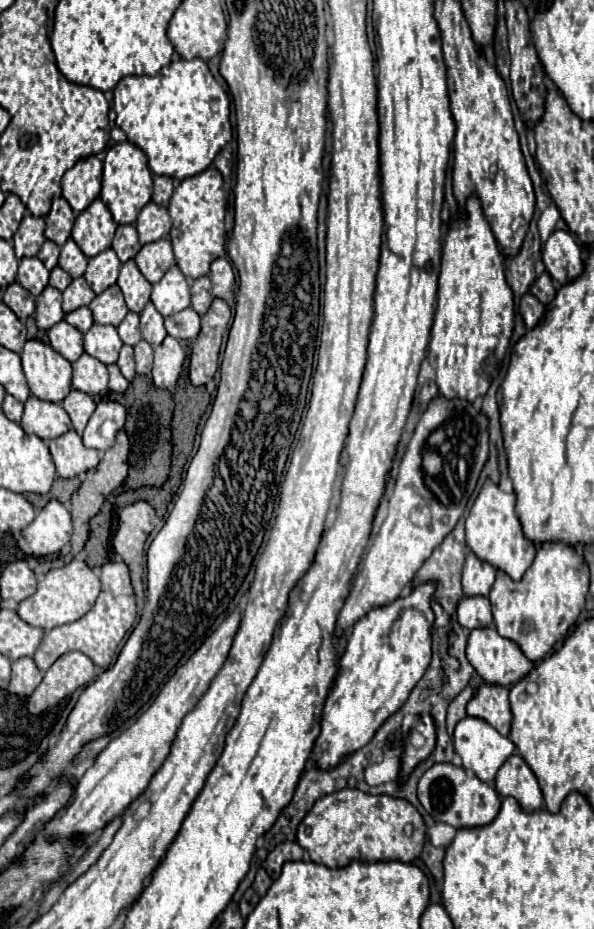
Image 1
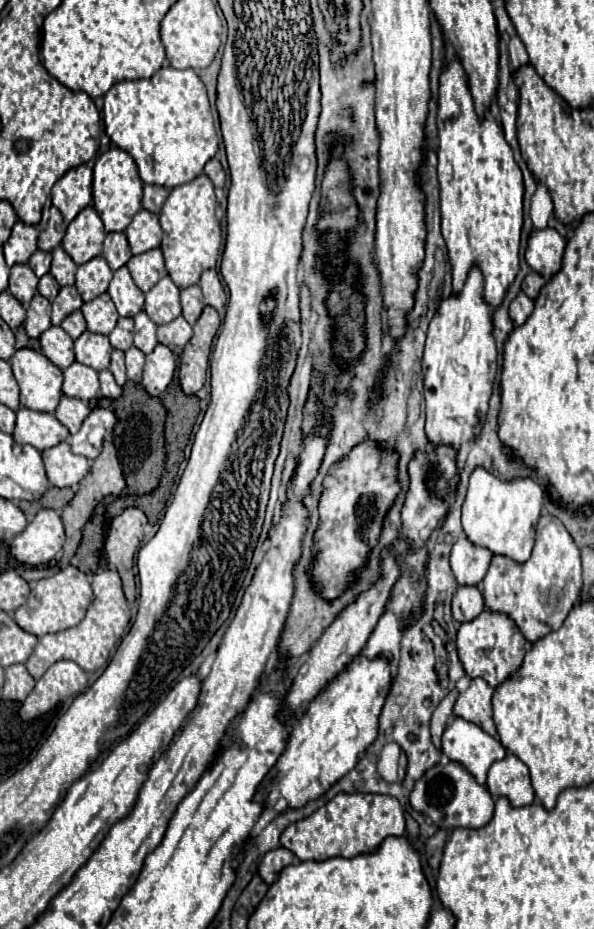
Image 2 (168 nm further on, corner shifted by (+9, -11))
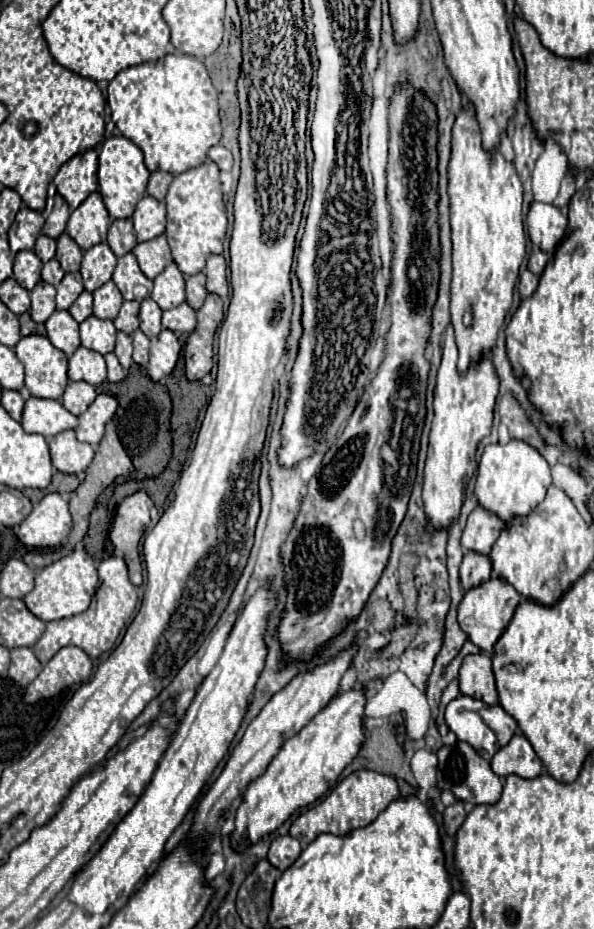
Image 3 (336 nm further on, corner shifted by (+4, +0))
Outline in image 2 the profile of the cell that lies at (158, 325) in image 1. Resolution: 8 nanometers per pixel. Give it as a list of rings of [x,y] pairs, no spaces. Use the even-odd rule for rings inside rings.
[[[145,311],[137,313],[135,317],[135,347],[139,347],[143,353],[151,353],[157,345],[157,325],[147,317]]]

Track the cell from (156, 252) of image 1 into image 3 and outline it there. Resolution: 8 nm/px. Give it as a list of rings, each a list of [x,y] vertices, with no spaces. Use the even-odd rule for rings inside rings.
[[[164,234],[158,236],[158,238],[154,238],[154,240],[136,244],[136,248],[132,250],[132,254],[138,258],[140,270],[150,280],[154,280],[168,266],[168,262],[172,262],[170,246],[168,246]]]

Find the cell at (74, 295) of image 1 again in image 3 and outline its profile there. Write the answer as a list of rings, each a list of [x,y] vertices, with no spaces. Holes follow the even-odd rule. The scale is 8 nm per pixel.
[[[78,272],[66,274],[62,278],[62,282],[56,286],[56,304],[58,304],[58,310],[68,310],[82,292],[84,292],[82,276]]]

